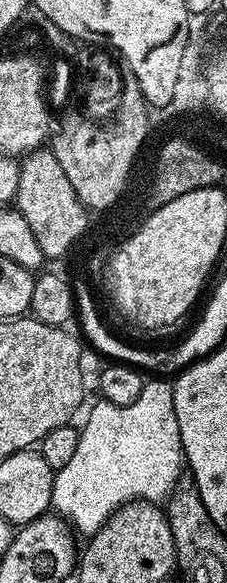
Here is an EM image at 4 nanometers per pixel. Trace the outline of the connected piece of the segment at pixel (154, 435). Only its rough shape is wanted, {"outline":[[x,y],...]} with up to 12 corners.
{"outline":[[173,386],[102,401],[55,472],[54,514],[83,537],[185,471]]}

